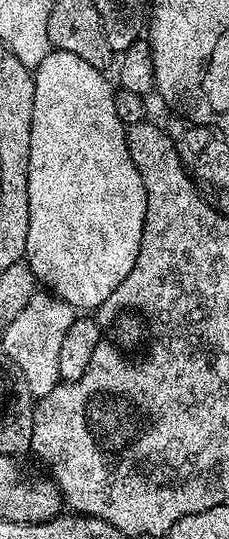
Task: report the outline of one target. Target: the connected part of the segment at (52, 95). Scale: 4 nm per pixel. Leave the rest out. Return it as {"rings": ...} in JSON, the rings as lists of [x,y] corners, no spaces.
{"rings":[[[52,50],[34,70],[35,93],[33,94],[33,122],[29,138],[29,162],[27,163],[27,189],[29,190],[29,238],[27,239],[27,255],[25,262],[33,270],[36,281],[46,291],[60,296],[77,310],[102,309],[105,298],[125,282],[125,274],[133,270],[137,262],[137,250],[141,246],[141,234],[145,226],[145,182],[141,182],[141,174],[137,174],[137,166],[133,166],[133,158],[129,158],[127,145],[127,129],[117,114],[115,105],[116,89],[106,80],[104,73],[98,68],[89,66],[89,62],[77,58],[77,54]]]}

